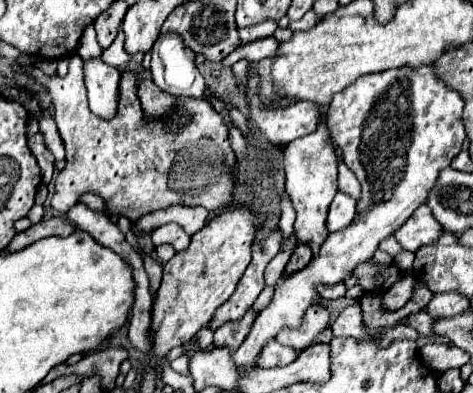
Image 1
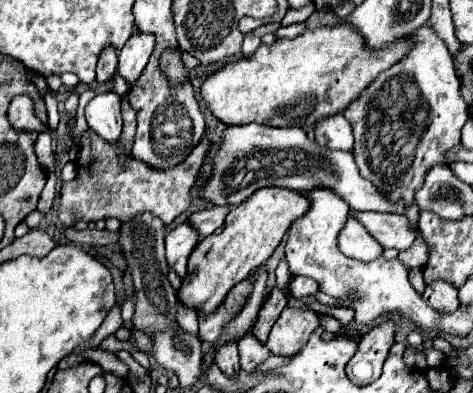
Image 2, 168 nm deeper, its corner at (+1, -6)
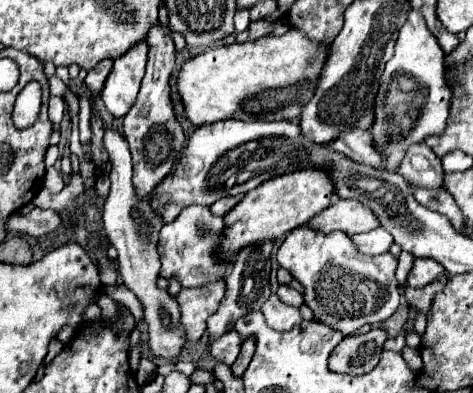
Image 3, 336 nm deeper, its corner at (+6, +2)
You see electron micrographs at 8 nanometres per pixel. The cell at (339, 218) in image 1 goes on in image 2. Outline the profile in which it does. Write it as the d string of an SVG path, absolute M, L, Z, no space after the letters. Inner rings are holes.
M351 214L347 216L345 226L337 236L337 246L345 256L357 260L375 260L383 252L381 244L377 244L377 240L369 236L365 226L361 226L361 222Z

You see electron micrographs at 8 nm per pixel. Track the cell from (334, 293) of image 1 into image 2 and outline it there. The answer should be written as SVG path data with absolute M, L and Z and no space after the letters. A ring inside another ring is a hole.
M295 276L291 280L291 294L293 298L307 298L307 296L315 296L319 292L319 284L313 278L305 278L305 276Z

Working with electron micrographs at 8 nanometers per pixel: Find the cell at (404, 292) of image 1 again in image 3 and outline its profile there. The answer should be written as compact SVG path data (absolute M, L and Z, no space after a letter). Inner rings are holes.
M370 330L368 334L348 336L332 350L328 368L338 374L366 374L378 364L384 340L384 330Z

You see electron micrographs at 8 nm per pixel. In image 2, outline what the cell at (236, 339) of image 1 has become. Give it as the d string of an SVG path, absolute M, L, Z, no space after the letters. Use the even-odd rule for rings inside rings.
M239 338L237 340L229 340L221 348L217 348L217 352L215 352L215 364L225 374L239 372L239 352L237 352L237 344L239 344Z

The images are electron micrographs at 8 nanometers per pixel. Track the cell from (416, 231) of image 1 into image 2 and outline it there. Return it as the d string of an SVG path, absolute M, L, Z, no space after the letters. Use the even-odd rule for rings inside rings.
M351 212L361 220L361 224L369 230L369 234L383 246L395 250L407 250L415 238L417 228L411 226L407 216L389 214L389 212Z

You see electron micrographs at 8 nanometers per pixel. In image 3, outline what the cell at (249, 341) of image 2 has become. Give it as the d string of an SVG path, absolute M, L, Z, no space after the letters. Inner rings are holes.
M228 330L218 340L208 342L206 348L216 362L230 366L230 364L234 364L234 360L240 354L240 336L236 336L236 332L232 332L232 330Z

